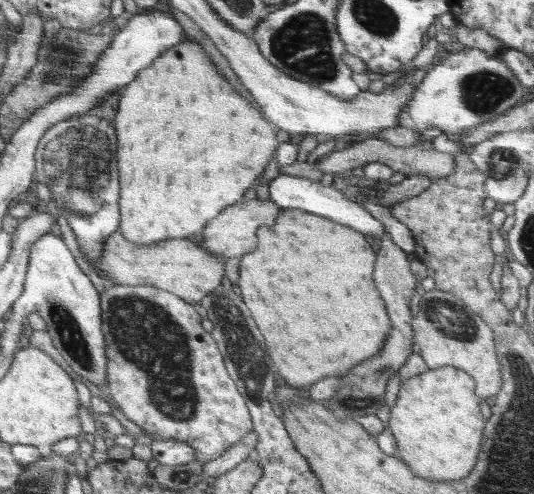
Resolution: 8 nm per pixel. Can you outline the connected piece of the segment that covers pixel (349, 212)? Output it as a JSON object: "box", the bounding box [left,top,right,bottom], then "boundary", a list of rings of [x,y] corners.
{"box":[269,174,385,239],"boundary":[[[281,174],[270,181],[269,191],[270,199],[284,209],[300,209],[304,212],[320,215],[338,224],[344,224],[351,229],[356,229],[359,233],[366,233],[372,238],[375,236],[375,238],[380,239],[385,235],[384,225],[372,217],[363,205],[348,199],[341,192],[341,186],[338,186],[332,180],[314,182],[306,178]]]}

